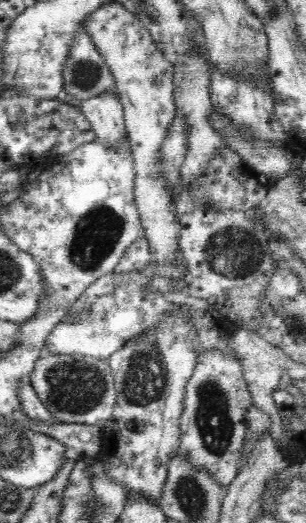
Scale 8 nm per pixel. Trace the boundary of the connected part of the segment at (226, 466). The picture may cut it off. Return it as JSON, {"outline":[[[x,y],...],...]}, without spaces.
{"outline":[[[214,349],[211,353],[206,351],[197,356],[194,372],[187,381],[180,415],[181,443],[178,454],[186,457],[186,461],[192,461],[198,469],[206,469],[206,473],[210,473],[214,481],[218,481],[220,485],[228,486],[240,472],[238,459],[247,435],[245,414],[248,407],[254,405],[248,393],[248,385],[244,380],[241,364],[218,349]]]}

